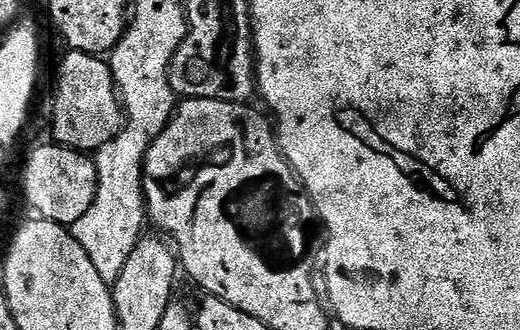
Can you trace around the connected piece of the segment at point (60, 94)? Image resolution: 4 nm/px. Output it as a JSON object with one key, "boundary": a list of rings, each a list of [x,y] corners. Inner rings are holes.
{"boundary":[[[69,51],[66,54],[61,61],[61,70],[57,73],[57,98],[53,101],[52,140],[69,149],[96,151],[113,140],[121,131],[123,106],[117,96],[117,84],[113,82],[113,73],[109,69],[108,60],[92,53]]]}

